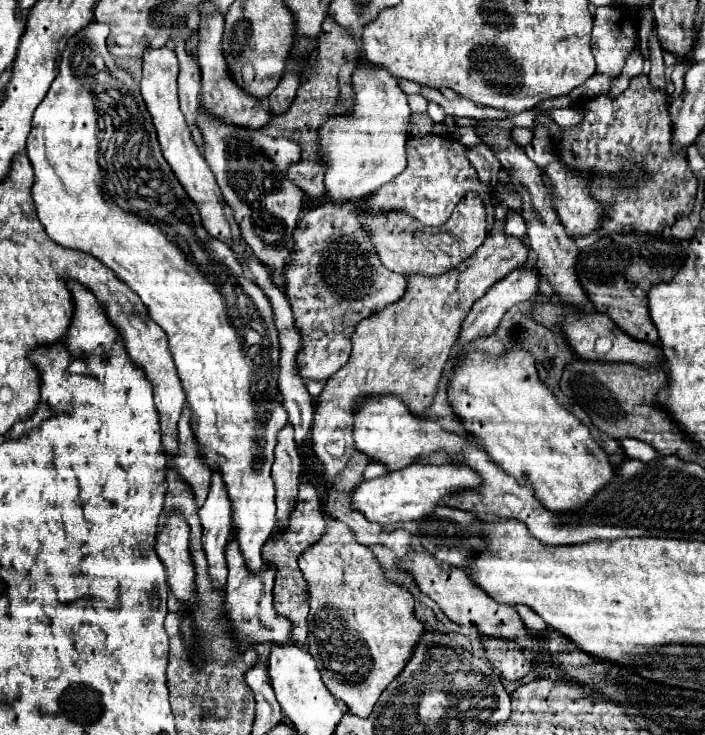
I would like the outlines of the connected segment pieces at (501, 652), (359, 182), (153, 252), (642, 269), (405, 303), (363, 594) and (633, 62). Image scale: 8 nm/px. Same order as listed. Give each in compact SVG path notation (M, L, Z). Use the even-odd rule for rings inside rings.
M484 637L482 649L486 651L486 659L492 663L494 671L508 681L518 681L518 679L526 677L532 669L532 661L526 659L526 655L524 655L524 651L520 651L518 643Z
M360 63L352 77L352 87L356 93L356 105L350 115L336 115L324 123L320 129L320 147L324 153L324 163L328 165L326 171L326 189L328 199L334 203L344 199L360 199L382 187L384 183L392 181L406 169L406 141L408 141L408 123L410 123L410 107L406 93L398 87L398 81L388 75L382 67L364 65Z
M92 21L76 33L76 47L70 43L62 51L60 73L50 85L44 101L38 105L26 141L26 151L34 167L32 199L38 219L52 241L100 259L142 299L150 319L164 329L170 355L186 393L186 403L192 411L190 425L200 443L198 453L210 471L220 471L222 475L232 503L234 535L246 561L246 569L254 575L262 569L260 549L276 529L274 481L270 469L274 463L276 435L286 423L286 411L280 403L276 383L280 343L276 325L272 323L272 305L264 291L260 291L260 287L256 287L244 273L242 265L248 245L242 241L232 209L224 201L180 111L176 87L178 61L172 45L162 49L148 47L142 57L144 75L138 87L110 55L106 47L108 33L110 27L106 23ZM256 363L264 363L264 403L258 403L252 393L252 379L258 371ZM262 407L264 419L268 417L264 423L260 423L258 417Z
M620 233L600 237L596 243L580 251L576 259L576 275L584 287L590 303L606 313L626 335L636 341L658 343L656 327L648 317L646 293L652 285L670 281L684 265L686 253L678 241L664 237L662 233ZM614 293L614 295L602 295Z
M510 189L492 191L492 205L498 209L494 215L494 227L486 235L486 241L464 263L442 275L406 275L408 287L402 299L386 309L362 319L352 335L352 355L344 367L340 367L332 379L326 381L324 391L318 397L312 439L314 453L324 463L324 481L344 493L352 493L362 481L362 471L370 463L352 447L352 405L362 395L394 393L408 399L408 407L422 415L432 403L436 385L442 377L444 363L450 359L450 351L458 339L460 327L472 309L472 305L484 297L484 293L504 279L514 269L528 261L530 247L504 231L504 223L510 211L520 209L520 197Z
M326 517L328 529L324 537L314 543L300 559L300 571L306 579L306 591L308 591L308 651L316 659L316 667L322 675L324 685L328 691L342 701L348 711L352 711L358 717L368 717L372 713L372 707L376 705L380 693L392 683L394 675L404 671L408 659L412 657L412 651L416 643L420 641L420 635L424 635L424 625L414 617L414 599L408 591L400 589L398 585L384 579L380 565L374 561L372 551L360 543L356 543L354 533L336 519Z
M640 49L632 51L632 55L630 55L630 57L626 59L626 63L624 63L624 71L622 71L622 75L624 75L624 77L640 75L640 73L642 73L642 63L644 63L644 57L642 57Z

